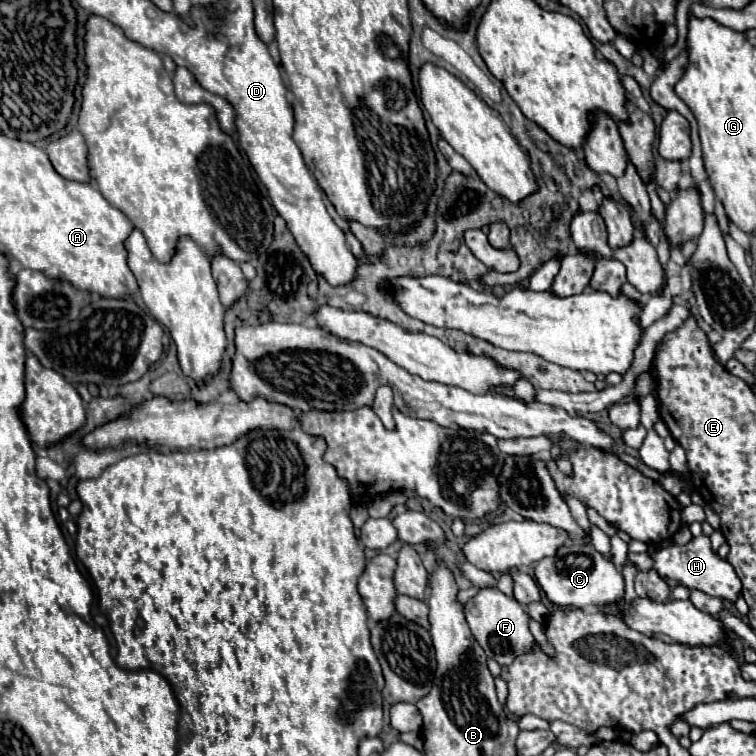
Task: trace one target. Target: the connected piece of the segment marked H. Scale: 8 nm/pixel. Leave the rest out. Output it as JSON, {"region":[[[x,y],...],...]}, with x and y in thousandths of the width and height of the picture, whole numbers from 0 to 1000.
{"region":[[[934,706],[915,712],[907,722],[884,722],[873,728],[862,728],[862,741],[865,741],[865,754],[873,759],[873,765],[892,767],[913,780],[926,780],[939,788],[950,788],[955,794],[974,794],[974,788],[981,780],[981,772],[971,757],[971,751],[960,743],[952,741],[942,725],[939,725],[939,712]]]}

